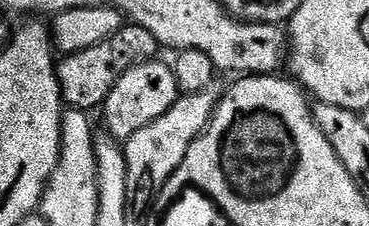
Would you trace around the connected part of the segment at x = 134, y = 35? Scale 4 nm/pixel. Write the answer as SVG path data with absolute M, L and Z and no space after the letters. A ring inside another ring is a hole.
M124 23L123 28L113 34L113 38L97 42L97 46L89 46L89 50L64 55L58 61L59 85L64 101L81 112L90 113L91 108L102 109L103 103L109 98L109 90L117 86L117 78L121 78L121 74L125 74L125 70L133 66L156 59L160 55L159 52L161 45L157 38L153 38L153 34L149 34L149 30L145 30L145 26Z

